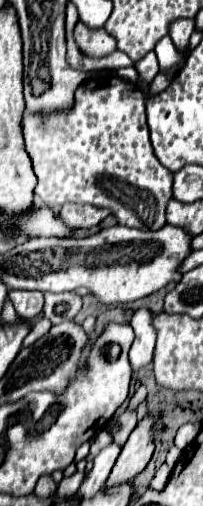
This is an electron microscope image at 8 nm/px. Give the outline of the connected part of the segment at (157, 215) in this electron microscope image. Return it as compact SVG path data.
M103 72L93 78L87 78L75 92L75 106L69 112L47 116L25 114L23 136L27 154L31 154L31 162L39 178L35 194L47 206L57 208L67 202L77 202L91 204L97 208L109 208L121 226L139 230L157 230L165 224L165 206L171 198L173 174L159 162L153 152L145 118L145 96L137 84L131 84L113 72Z

